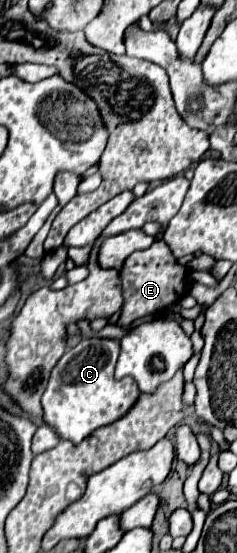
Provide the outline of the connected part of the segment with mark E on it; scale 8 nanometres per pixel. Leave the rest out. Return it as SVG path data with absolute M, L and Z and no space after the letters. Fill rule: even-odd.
M163 240L155 242L147 250L133 252L125 260L123 268L119 270L119 280L123 288L123 308L121 308L117 325L121 327L128 327L129 322L133 324L139 318L145 318L145 316L151 316L175 306L191 290L189 270L173 256L171 248Z

